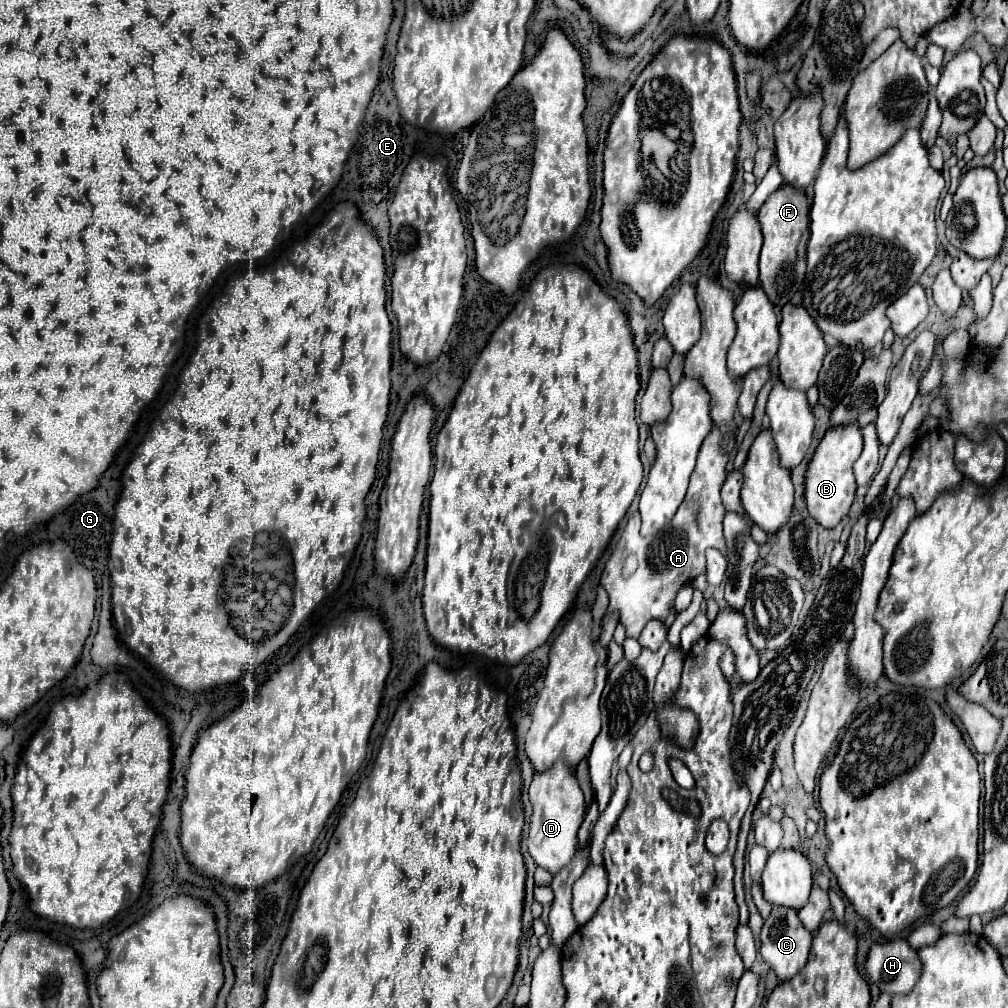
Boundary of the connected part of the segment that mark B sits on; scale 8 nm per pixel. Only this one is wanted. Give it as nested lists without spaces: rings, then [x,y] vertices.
[[[855,424],[831,426],[823,440],[819,442],[805,474],[805,502],[809,514],[823,526],[835,528],[849,512],[853,498],[855,498],[855,478],[853,478],[853,464],[863,450],[863,436],[861,428]]]

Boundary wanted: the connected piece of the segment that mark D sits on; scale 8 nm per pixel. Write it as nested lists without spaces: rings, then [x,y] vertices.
[[[555,762],[545,772],[537,772],[535,780],[531,784],[535,792],[531,804],[533,804],[533,816],[531,816],[531,828],[529,828],[529,854],[537,862],[537,866],[545,868],[555,876],[561,868],[565,868],[575,852],[577,852],[577,830],[585,818],[585,796],[579,788],[579,782],[571,768],[565,762]]]

